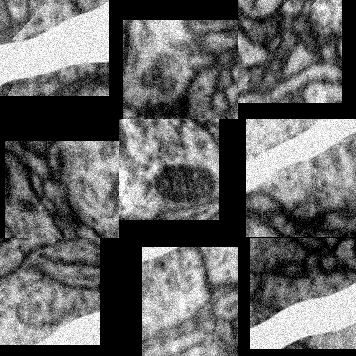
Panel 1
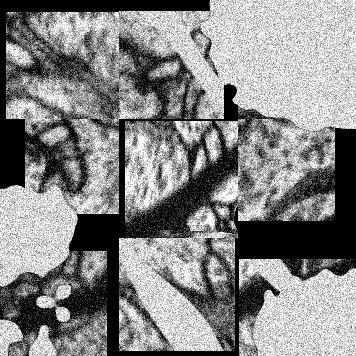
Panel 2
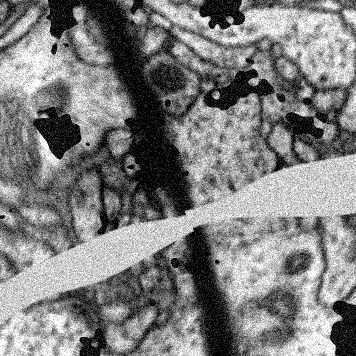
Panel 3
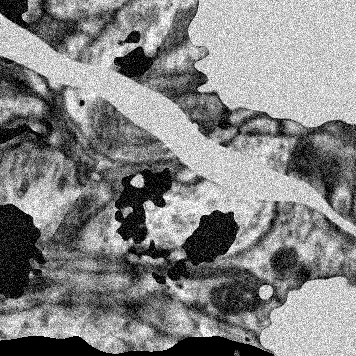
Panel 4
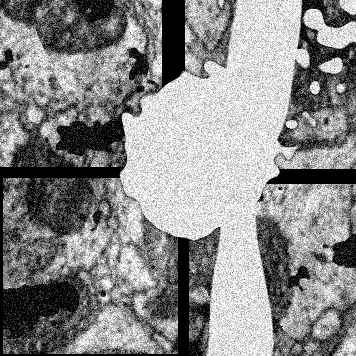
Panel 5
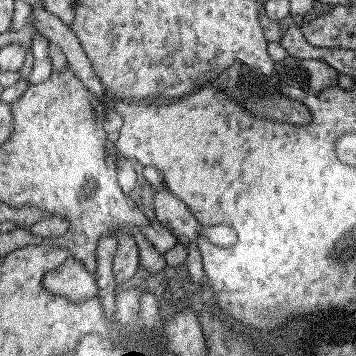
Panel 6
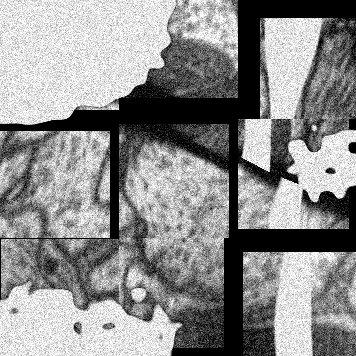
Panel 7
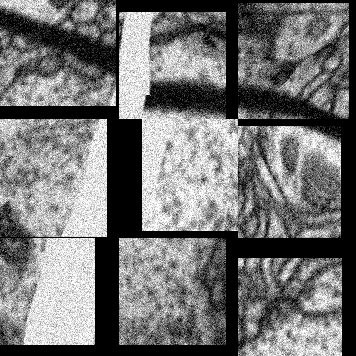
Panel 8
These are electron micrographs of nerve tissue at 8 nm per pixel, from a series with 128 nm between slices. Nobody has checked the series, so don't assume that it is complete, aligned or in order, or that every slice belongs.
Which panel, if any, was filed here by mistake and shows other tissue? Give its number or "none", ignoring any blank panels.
5

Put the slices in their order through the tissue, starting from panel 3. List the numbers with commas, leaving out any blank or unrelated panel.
3, 8, 6, 7, 2, 1, 4

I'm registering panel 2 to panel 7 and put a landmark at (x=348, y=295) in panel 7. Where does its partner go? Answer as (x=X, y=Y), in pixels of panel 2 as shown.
(x=56, y=91)

